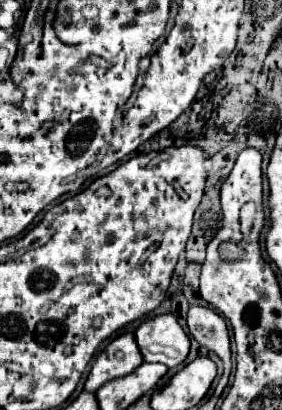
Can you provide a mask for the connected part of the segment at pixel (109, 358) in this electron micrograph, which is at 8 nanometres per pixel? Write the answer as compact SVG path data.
M133 333L119 335L107 345L107 349L93 363L89 379L85 381L85 391L95 393L99 387L103 387L103 383L133 373L141 363L143 355L139 353Z

